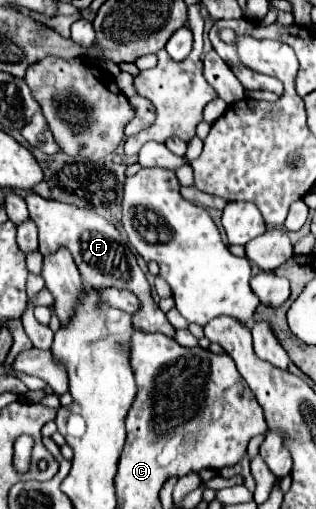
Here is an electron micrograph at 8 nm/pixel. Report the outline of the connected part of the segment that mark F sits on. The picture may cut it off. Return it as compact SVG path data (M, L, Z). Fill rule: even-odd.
M29 193L25 197L25 203L29 207L31 221L37 225L39 231L39 251L43 257L55 253L57 249L65 247L73 255L73 261L77 263L77 269L83 277L83 283L89 289L103 289L103 287L117 287L117 289L127 289L137 295L139 299L139 309L133 313L131 321L135 329L141 331L159 331L169 337L173 337L173 327L169 325L165 313L157 307L157 303L151 297L151 287L137 265L133 249L121 239L119 231L115 225L111 225L105 217L93 213L91 209L81 209L75 205L65 205L61 201L49 201L39 197L37 193Z

